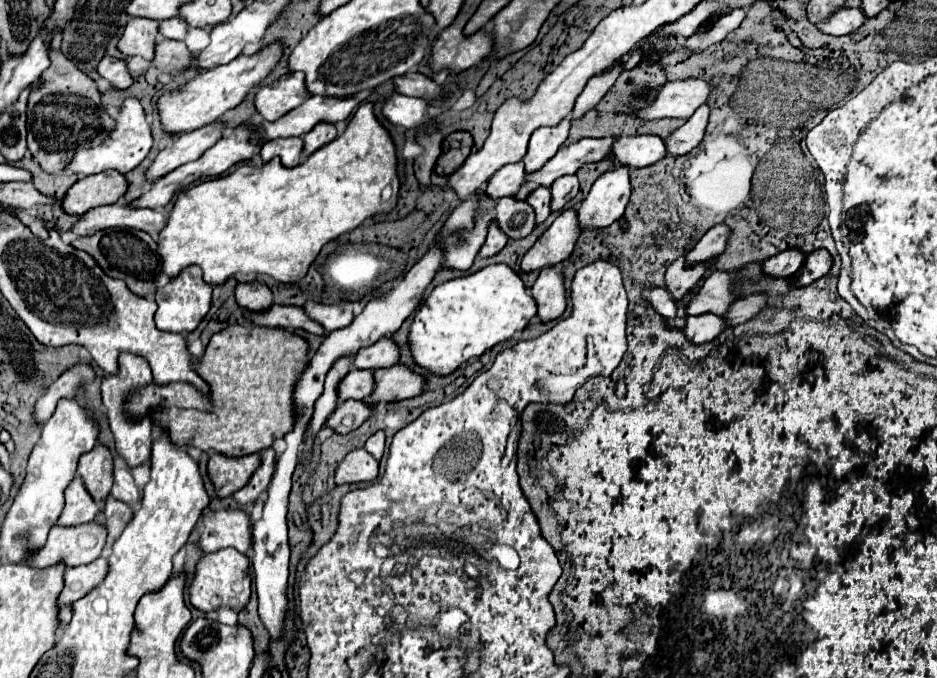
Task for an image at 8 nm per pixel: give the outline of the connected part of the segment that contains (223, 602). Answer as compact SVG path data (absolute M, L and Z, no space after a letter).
M218 550L214 554L206 554L196 564L196 576L190 586L190 602L202 612L214 612L222 606L228 606L236 612L244 610L252 594L252 580L250 580L250 560L246 554L238 550Z

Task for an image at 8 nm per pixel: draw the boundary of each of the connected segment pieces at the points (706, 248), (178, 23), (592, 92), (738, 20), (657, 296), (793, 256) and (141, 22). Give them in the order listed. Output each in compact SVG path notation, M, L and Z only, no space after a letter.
M718 224L714 228L710 228L702 240L694 246L694 250L690 250L686 254L686 260L690 260L688 264L694 264L694 262L704 262L712 256L720 256L728 244L732 236L732 230L726 226L726 224Z
M172 18L162 22L162 36L172 38L172 40L184 40L188 34L188 24L182 18Z
M616 64L614 68L608 68L608 70L604 70L602 74L592 76L592 78L588 80L588 84L584 86L582 94L580 94L578 100L576 100L576 106L574 106L572 114L570 114L572 120L582 118L590 108L594 108L594 106L606 96L606 92L614 86L614 82L616 82L616 78L620 76L622 70L624 70L622 64Z
M738 8L728 14L722 14L714 20L710 20L708 26L702 26L698 32L688 36L684 40L684 48L688 52L702 52L702 50L710 48L712 44L722 42L730 32L734 32L734 28L738 28L742 24L744 18L746 18L746 8Z
M654 288L654 290L644 290L642 292L644 300L648 300L658 314L662 314L664 318L676 318L678 312L678 304L674 300L670 300L670 292L666 292L666 288Z
M788 248L772 258L768 258L762 268L768 276L794 276L806 260L806 252L800 248Z
M132 18L126 24L126 30L118 42L118 48L124 56L140 54L148 60L154 58L154 42L158 42L160 24L156 20L146 18Z

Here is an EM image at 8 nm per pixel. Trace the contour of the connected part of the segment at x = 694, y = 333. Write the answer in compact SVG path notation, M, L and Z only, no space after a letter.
M702 314L702 316L688 316L684 332L694 344L710 342L718 334L722 334L728 328L726 316L714 316L714 314Z

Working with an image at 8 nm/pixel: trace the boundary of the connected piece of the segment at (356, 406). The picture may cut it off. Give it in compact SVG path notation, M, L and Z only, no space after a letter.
M346 400L346 402L338 404L336 412L332 412L326 426L334 428L340 434L348 434L348 432L356 430L358 426L362 426L364 420L370 418L374 412L376 412L376 406L370 408L364 400Z

